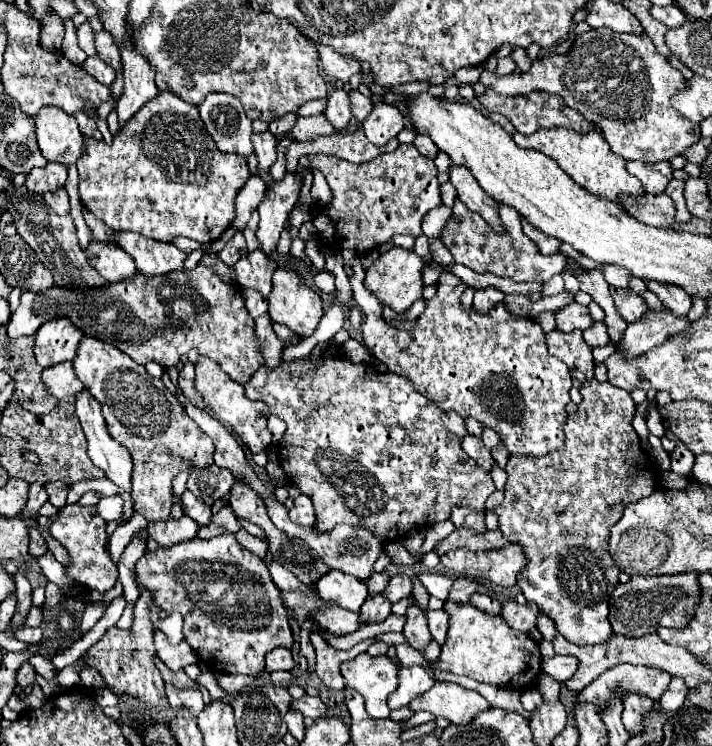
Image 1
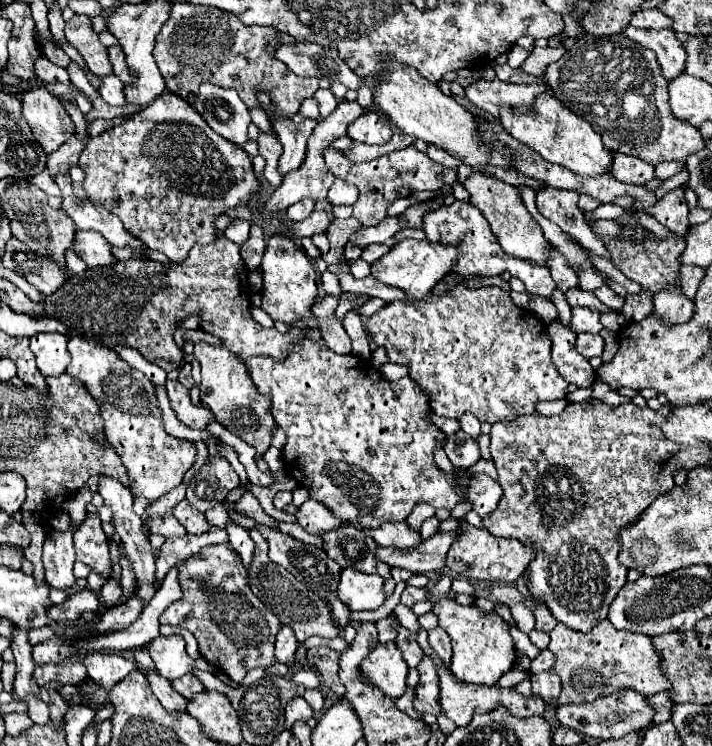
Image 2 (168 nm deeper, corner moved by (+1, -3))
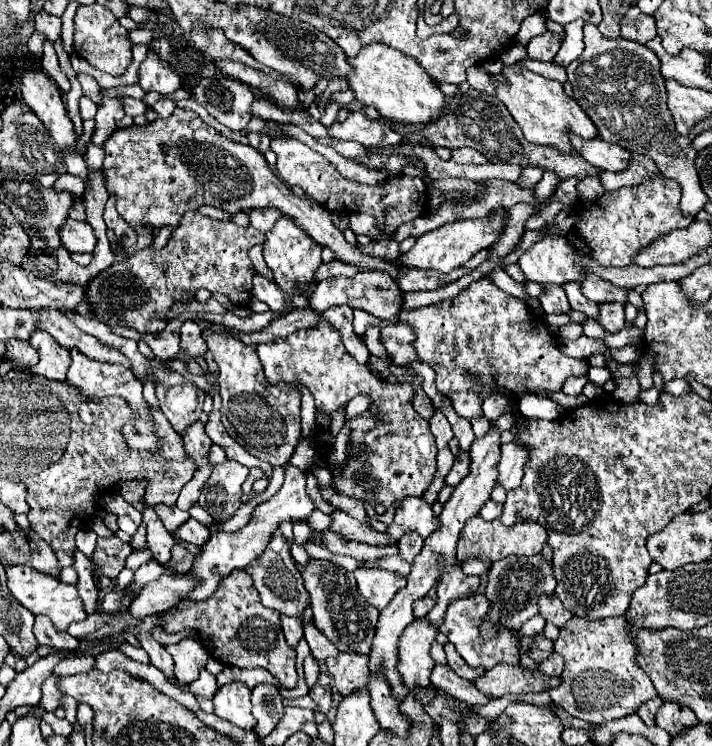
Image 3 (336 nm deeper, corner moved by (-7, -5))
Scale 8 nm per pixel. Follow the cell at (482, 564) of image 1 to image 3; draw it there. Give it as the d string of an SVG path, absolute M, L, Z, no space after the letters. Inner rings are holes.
M478 515L478 517L472 517L466 521L466 525L460 533L458 545L456 545L456 553L458 553L460 563L464 563L468 559L484 559L484 561L494 563L508 555L524 555L524 557L540 555L544 545L546 545L546 529L534 521L522 521L522 523L516 523L514 527L504 527L498 519L484 521Z

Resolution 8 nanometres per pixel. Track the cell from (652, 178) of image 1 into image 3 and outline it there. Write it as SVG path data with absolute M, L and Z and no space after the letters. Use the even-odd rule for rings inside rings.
M572 135L572 147L580 151L580 157L584 157L588 163L594 167L600 167L602 171L612 171L612 173L622 173L630 165L630 153L624 151L622 147L608 143L600 137L584 141L576 135Z

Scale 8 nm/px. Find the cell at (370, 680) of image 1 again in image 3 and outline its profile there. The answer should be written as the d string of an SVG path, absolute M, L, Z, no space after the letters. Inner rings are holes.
M416 619L400 635L396 669L400 671L404 687L410 691L412 687L416 687L416 683L430 685L430 671L434 667L430 645L434 643L436 631L438 629L430 623Z

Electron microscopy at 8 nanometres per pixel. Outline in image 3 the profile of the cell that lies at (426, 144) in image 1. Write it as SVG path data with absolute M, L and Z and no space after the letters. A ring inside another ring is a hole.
M454 149L452 151L452 161L456 161L456 163L474 163L474 165L480 165L480 163L488 163L488 159L482 155L482 153L478 153L478 151L474 151L474 149Z

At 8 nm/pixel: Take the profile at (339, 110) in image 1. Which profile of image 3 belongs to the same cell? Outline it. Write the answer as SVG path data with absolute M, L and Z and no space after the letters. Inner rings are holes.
M252 209L250 211L250 225L262 233L268 233L274 227L276 219L280 219L280 217L284 217L284 213L276 211L276 209Z

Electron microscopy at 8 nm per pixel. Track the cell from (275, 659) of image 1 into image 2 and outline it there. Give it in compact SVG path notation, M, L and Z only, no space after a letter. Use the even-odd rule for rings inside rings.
M282 625L280 633L276 635L276 659L280 663L288 663L294 659L294 653L298 649L298 639L292 633L292 629L288 629L288 625Z

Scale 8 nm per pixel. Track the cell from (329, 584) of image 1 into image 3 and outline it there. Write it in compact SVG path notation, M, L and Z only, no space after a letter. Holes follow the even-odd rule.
M356 569L354 577L358 581L358 593L378 611L382 611L392 601L396 591L406 585L406 577L382 569Z

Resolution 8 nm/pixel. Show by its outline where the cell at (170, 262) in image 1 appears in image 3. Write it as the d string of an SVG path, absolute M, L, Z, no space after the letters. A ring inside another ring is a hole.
M70 147L70 149L64 151L64 161L66 161L66 165L68 165L68 173L70 173L70 175L82 177L84 183L88 181L88 169L86 169L86 165L84 165L84 159L82 159L82 155L76 155L76 153L74 153L74 147Z

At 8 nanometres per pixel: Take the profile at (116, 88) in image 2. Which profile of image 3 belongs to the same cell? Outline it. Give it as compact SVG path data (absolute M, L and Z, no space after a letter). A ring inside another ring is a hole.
M124 97L124 99L122 99L122 105L124 105L124 111L126 111L126 115L130 115L130 117L142 115L142 113L146 111L146 105L144 105L142 101L134 99L134 97Z

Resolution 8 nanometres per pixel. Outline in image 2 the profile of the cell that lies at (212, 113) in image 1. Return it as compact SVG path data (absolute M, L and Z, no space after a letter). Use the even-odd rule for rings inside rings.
M202 83L194 109L224 139L236 145L244 145L248 141L250 113L234 89Z

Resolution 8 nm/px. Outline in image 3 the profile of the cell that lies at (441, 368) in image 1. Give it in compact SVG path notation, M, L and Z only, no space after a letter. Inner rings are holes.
M490 279L470 283L452 299L418 307L414 311L402 311L398 319L400 323L412 325L416 331L416 355L420 355L420 361L426 361L436 371L436 389L444 397L452 395L452 391L476 391L480 393L482 401L492 393L500 393L510 401L520 399L526 393L546 397L562 391L566 377L588 371L588 363L584 359L574 359L560 351L558 337L548 331L544 321L536 317L522 299L498 289Z

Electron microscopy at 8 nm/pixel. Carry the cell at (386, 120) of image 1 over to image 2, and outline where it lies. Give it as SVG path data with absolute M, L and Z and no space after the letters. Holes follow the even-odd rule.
M368 111L348 125L348 137L368 145L382 145L392 137L392 129L390 123L384 121L378 113Z

